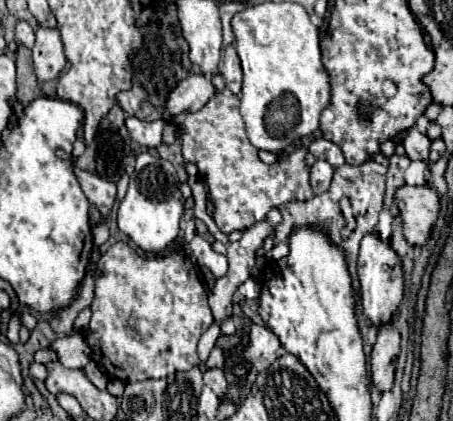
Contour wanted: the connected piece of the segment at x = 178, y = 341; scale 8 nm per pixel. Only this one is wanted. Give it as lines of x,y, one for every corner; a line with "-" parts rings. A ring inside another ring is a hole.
124,241
114,243
98,261
96,289
92,301
92,319
84,331
86,343
92,349
92,359
114,379
124,383
136,383
144,379
159,379
180,371
190,371
200,365
196,345
200,335
212,325
212,311
208,307
208,293
198,279
198,269
188,255
174,249
154,255
138,253
-
138,319
146,319
154,325
150,337
140,337
134,329

